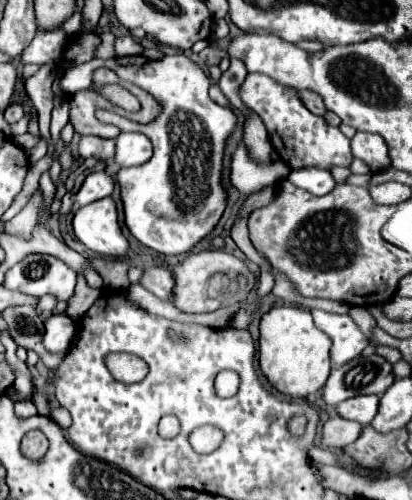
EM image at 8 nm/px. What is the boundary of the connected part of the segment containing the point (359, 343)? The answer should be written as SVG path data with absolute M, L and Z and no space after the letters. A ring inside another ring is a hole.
M311 310L311 314L315 326L331 338L331 362L335 366L353 360L367 346L365 336L347 314L333 314L325 310Z

